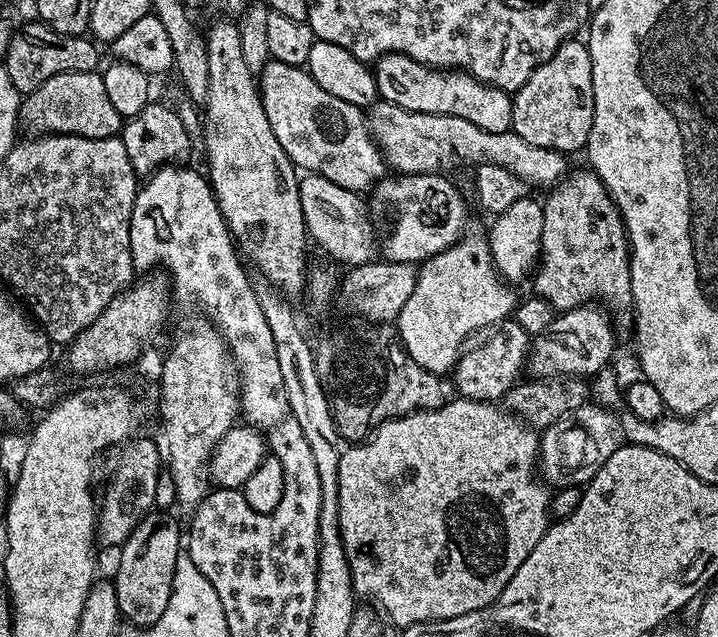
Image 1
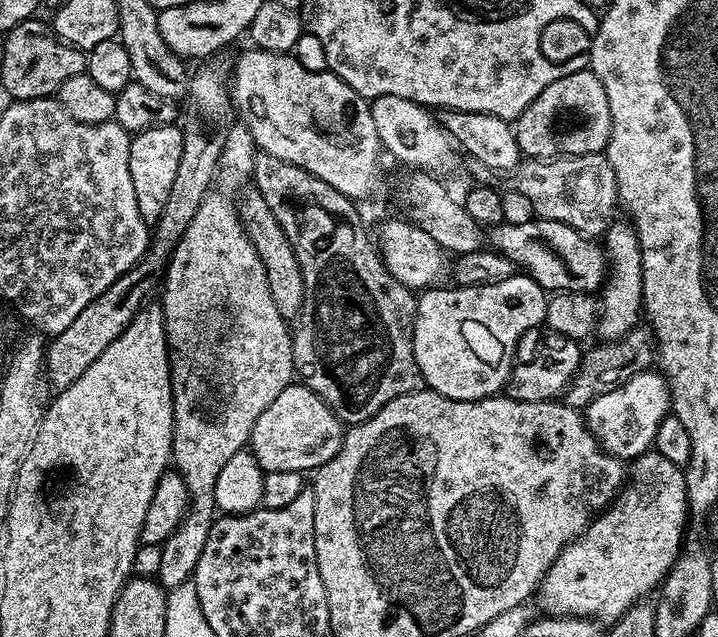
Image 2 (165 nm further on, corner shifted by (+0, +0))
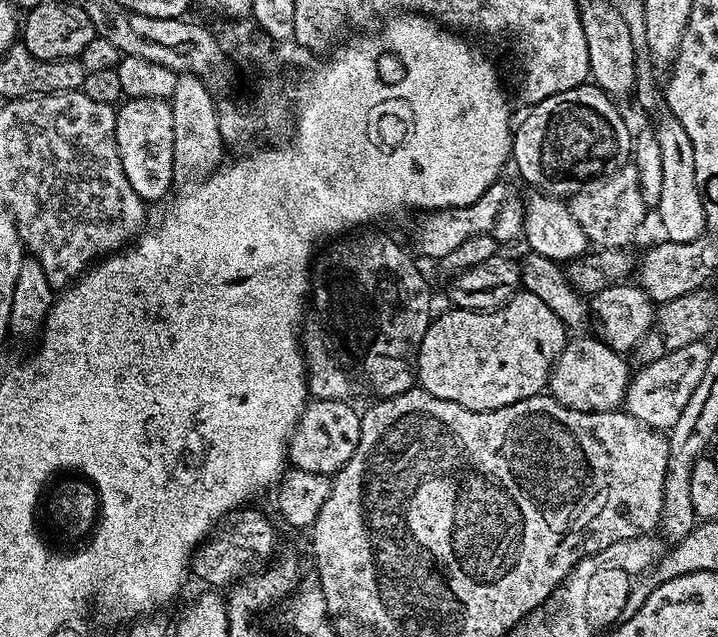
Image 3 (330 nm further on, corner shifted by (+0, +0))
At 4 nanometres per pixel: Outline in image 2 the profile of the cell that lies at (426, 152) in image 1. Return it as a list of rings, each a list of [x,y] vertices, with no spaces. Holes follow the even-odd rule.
[[[604,152],[557,156],[555,160],[524,158],[515,169],[515,176],[515,191],[530,198],[530,206],[534,206],[539,219],[566,222],[566,226],[589,238],[600,238],[617,215],[616,179]]]

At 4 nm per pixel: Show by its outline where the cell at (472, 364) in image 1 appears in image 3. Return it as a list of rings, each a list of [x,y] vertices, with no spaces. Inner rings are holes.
[[[580,336],[565,343],[556,365],[548,374],[547,391],[553,400],[570,410],[615,412],[624,404],[624,395],[628,392],[630,371],[624,361],[627,359],[605,344],[603,339],[593,336]]]

